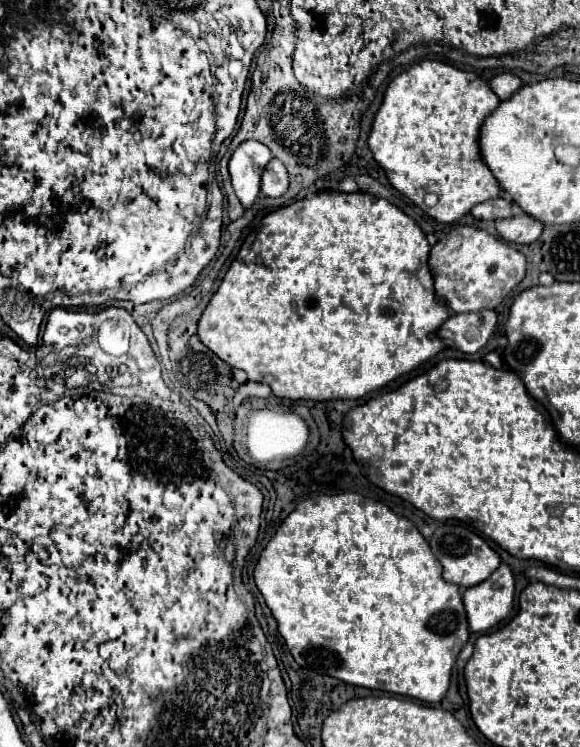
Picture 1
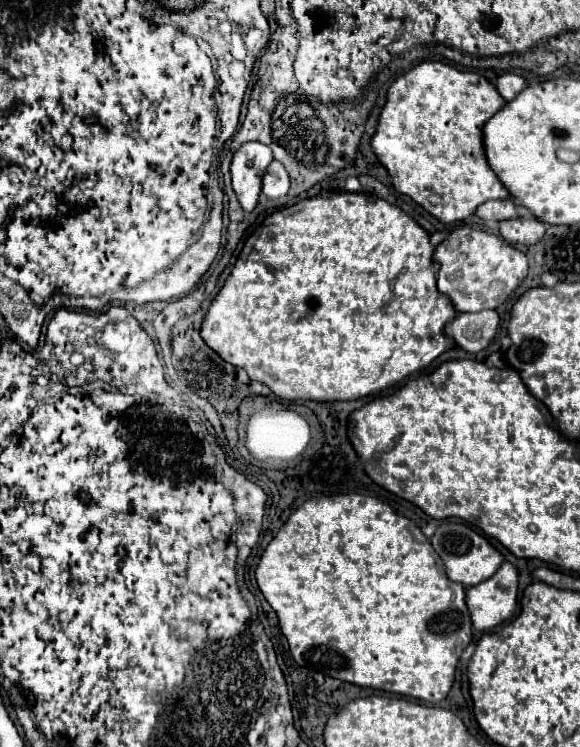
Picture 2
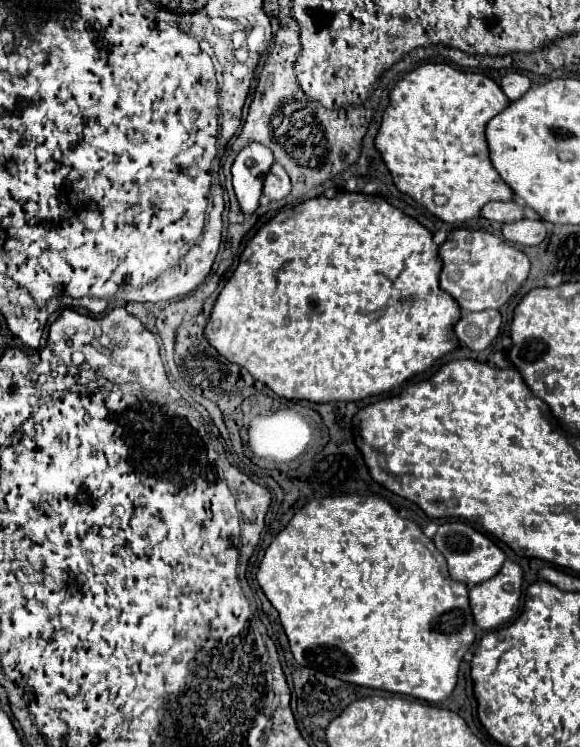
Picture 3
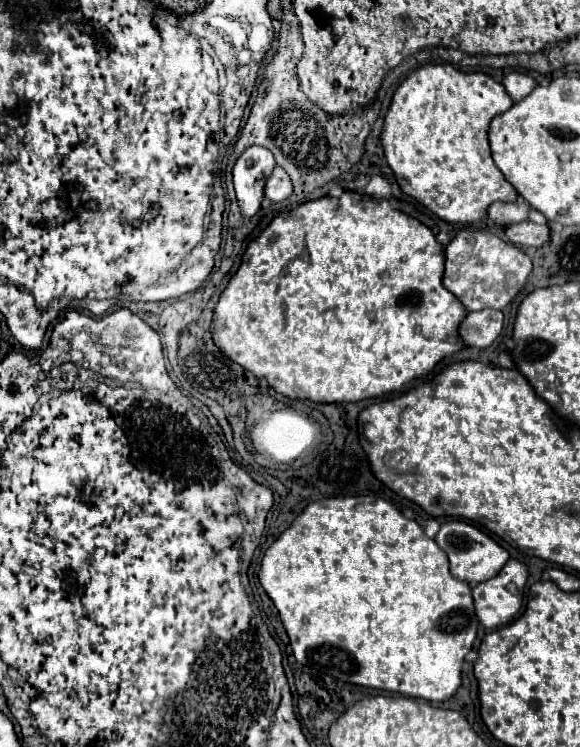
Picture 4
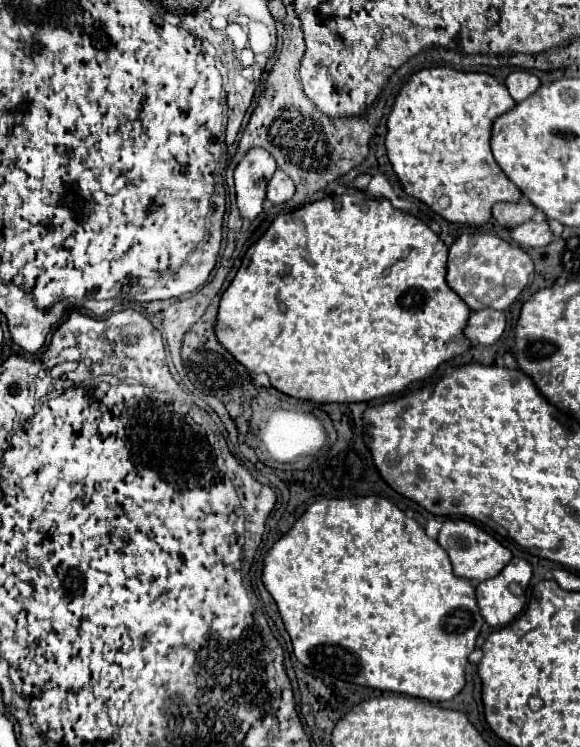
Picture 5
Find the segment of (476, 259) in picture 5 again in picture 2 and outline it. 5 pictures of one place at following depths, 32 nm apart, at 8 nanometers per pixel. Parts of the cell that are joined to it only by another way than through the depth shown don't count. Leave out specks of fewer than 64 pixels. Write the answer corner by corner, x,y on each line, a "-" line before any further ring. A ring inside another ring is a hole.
470,226
454,228
446,240
436,246
434,260
440,264
438,290
448,294
458,312
480,312
486,308
498,308
520,286
528,274
528,258
510,246
506,240
474,230

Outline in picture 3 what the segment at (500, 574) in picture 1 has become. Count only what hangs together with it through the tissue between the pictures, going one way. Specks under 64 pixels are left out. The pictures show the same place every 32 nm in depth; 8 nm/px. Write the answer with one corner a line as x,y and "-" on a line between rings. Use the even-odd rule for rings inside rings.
506,560
502,570
494,578
472,586
470,604
476,626
490,630
510,622
520,608
522,582
522,566
512,560

